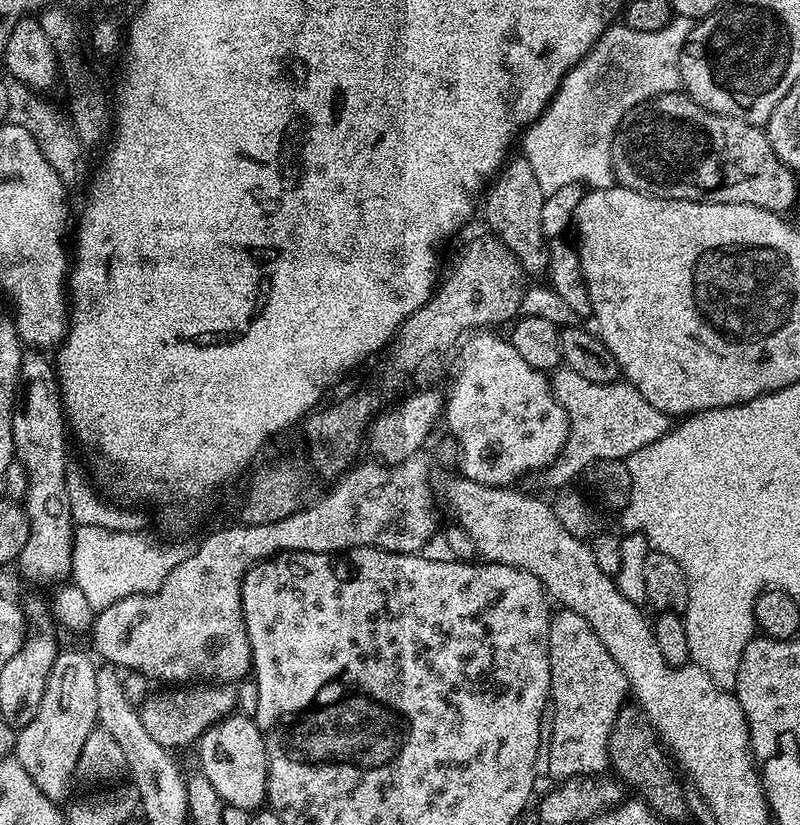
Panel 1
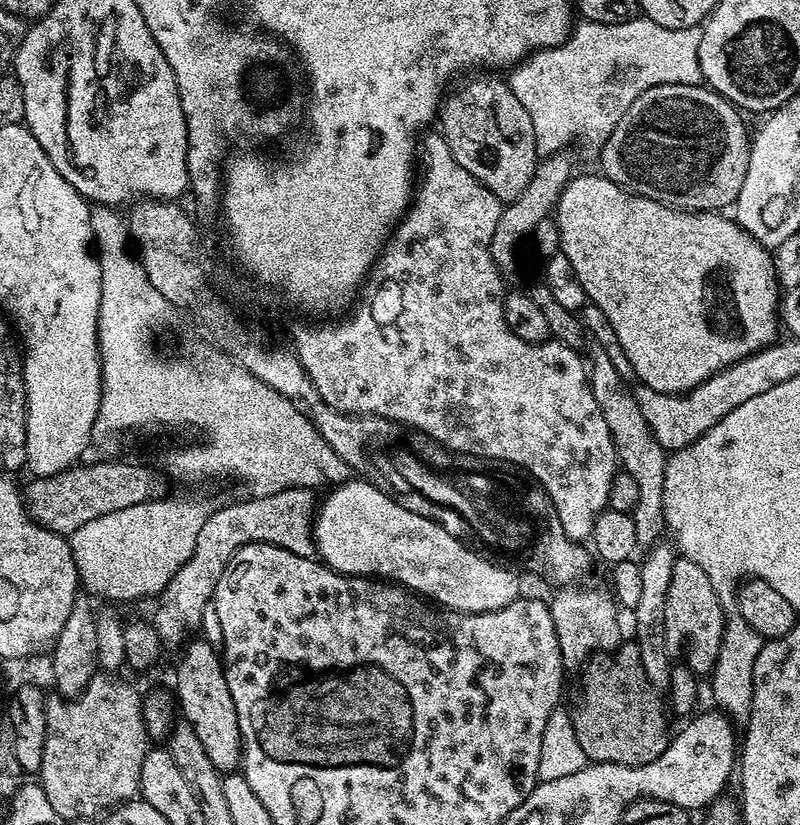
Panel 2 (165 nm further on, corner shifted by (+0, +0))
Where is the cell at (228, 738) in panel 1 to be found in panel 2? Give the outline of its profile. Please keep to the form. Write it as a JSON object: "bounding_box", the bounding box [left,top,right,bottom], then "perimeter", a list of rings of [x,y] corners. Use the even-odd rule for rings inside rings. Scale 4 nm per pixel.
{"bounding_box":[174,640,242,773],"perimeter":[[[196,640],[190,644],[183,649],[184,657],[176,668],[174,696],[178,701],[179,715],[183,723],[189,724],[194,734],[198,734],[206,755],[220,773],[235,772],[242,764],[240,727],[238,714],[234,710],[234,698],[230,698],[230,686],[224,677],[225,667],[221,653],[217,649],[215,652],[204,640]]]}

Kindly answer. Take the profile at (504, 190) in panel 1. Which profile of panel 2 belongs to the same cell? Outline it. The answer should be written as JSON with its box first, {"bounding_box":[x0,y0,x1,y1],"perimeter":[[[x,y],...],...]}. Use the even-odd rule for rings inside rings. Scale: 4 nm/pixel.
{"bounding_box":[438,72,540,203],"perimeter":[[[480,72],[467,77],[444,98],[438,128],[458,166],[469,171],[501,203],[512,203],[526,190],[540,161],[530,114],[503,77]]]}

